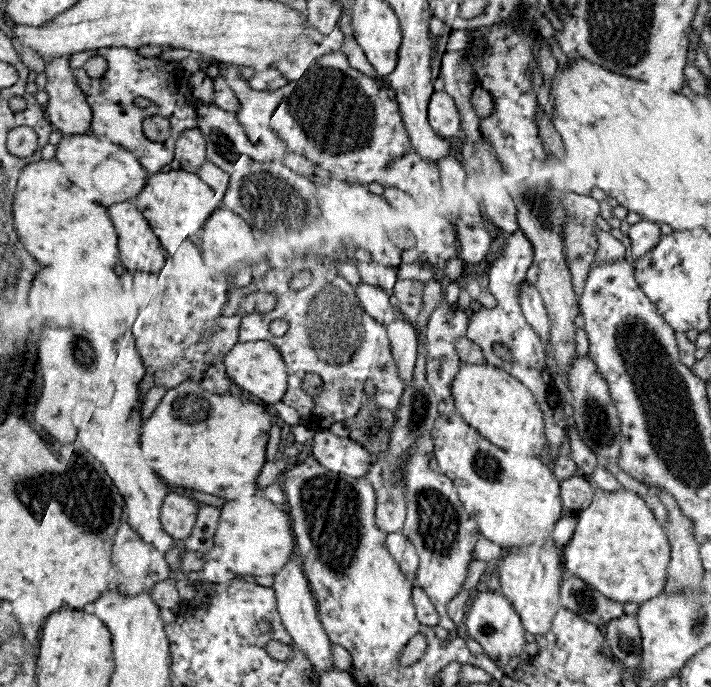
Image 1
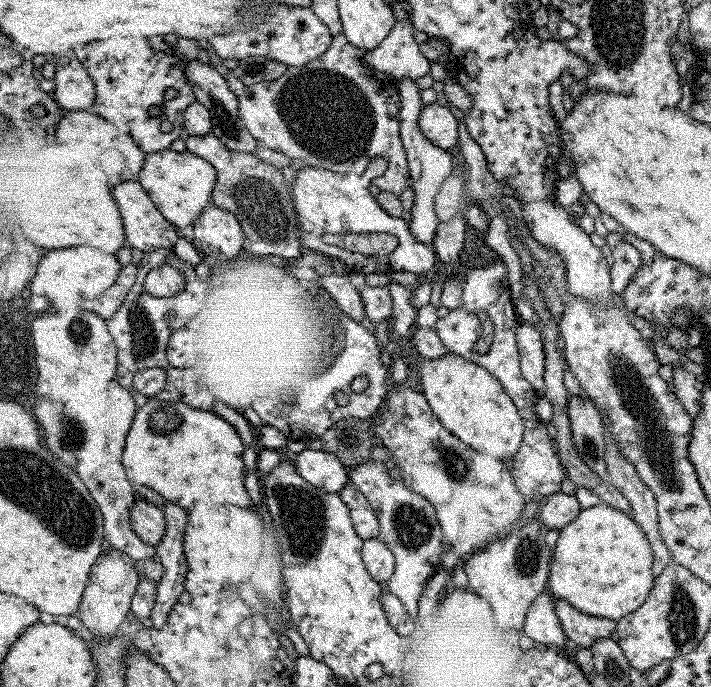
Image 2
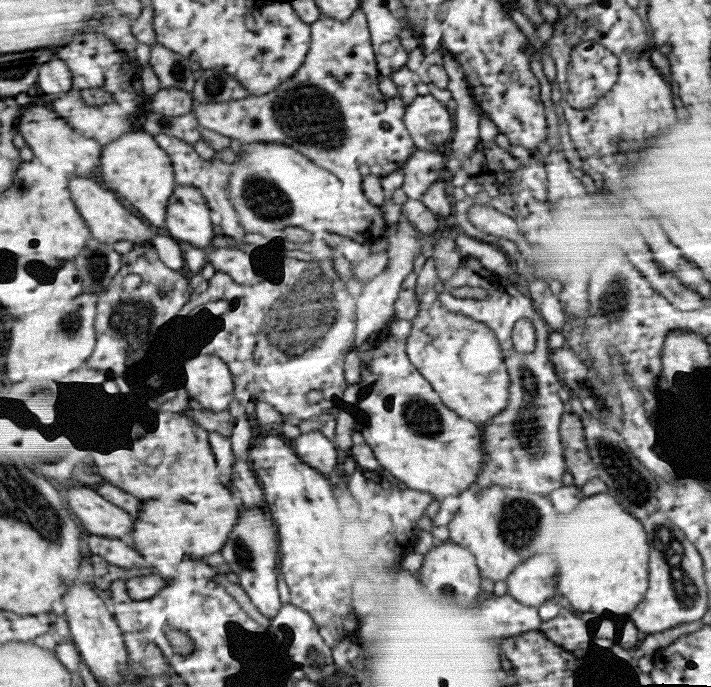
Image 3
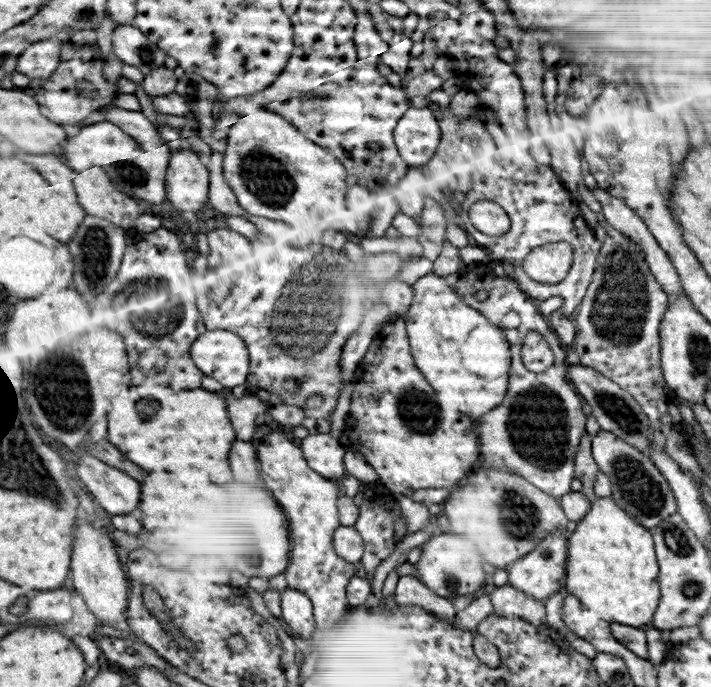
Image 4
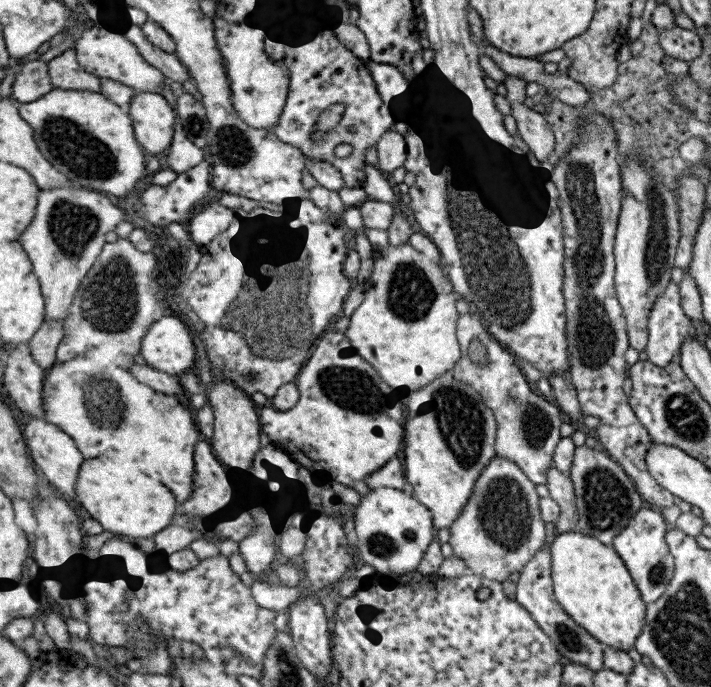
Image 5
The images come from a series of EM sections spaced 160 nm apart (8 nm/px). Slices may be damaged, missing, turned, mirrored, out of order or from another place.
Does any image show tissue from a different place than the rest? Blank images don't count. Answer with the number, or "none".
none

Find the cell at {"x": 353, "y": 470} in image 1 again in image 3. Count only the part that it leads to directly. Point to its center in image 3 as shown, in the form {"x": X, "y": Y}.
{"x": 314, "y": 450}

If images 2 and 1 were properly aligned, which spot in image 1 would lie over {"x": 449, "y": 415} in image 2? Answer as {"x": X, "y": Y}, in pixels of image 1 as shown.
{"x": 464, "y": 401}

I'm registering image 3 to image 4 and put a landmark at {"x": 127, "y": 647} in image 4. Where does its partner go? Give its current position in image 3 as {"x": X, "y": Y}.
{"x": 103, "y": 666}

